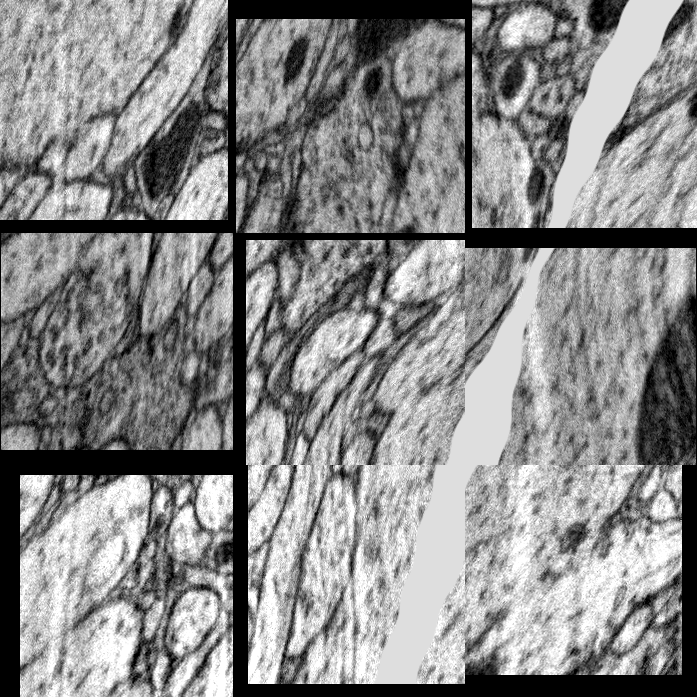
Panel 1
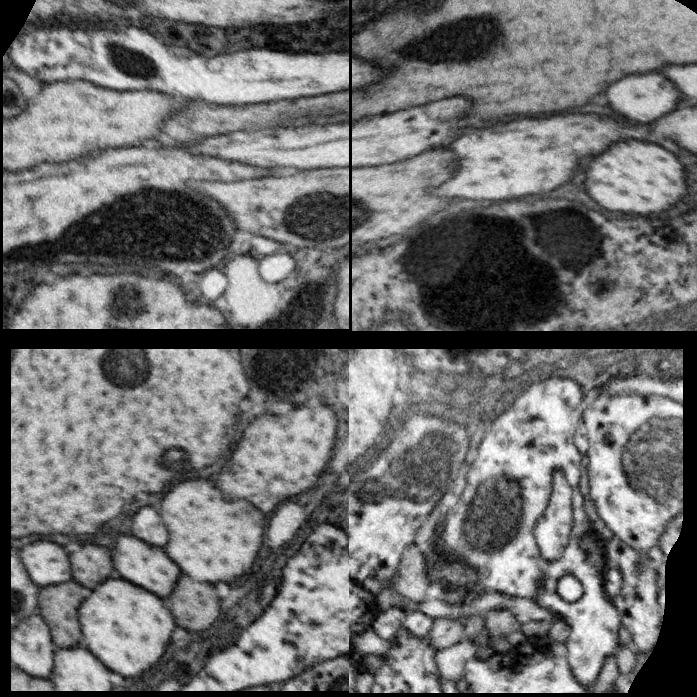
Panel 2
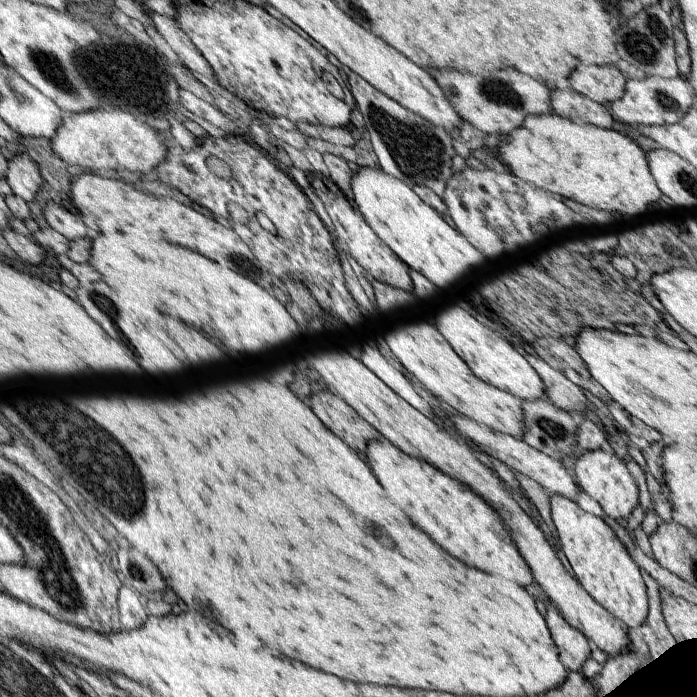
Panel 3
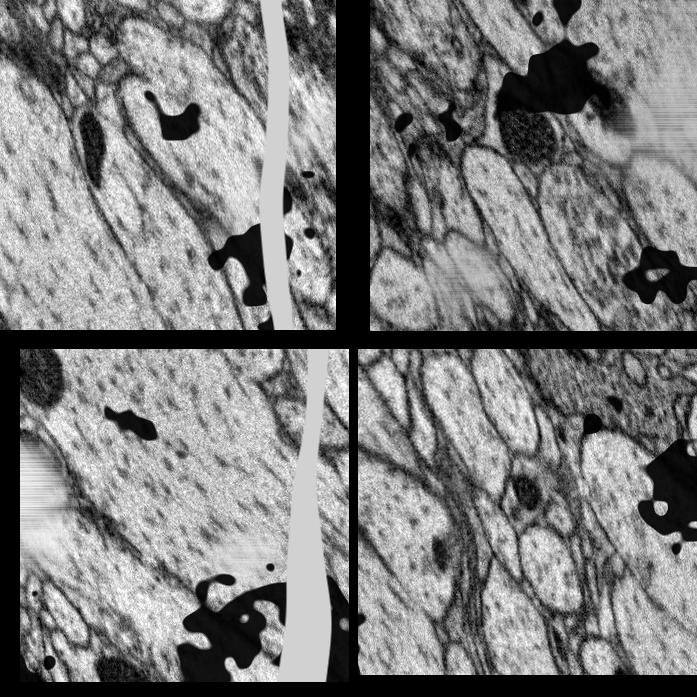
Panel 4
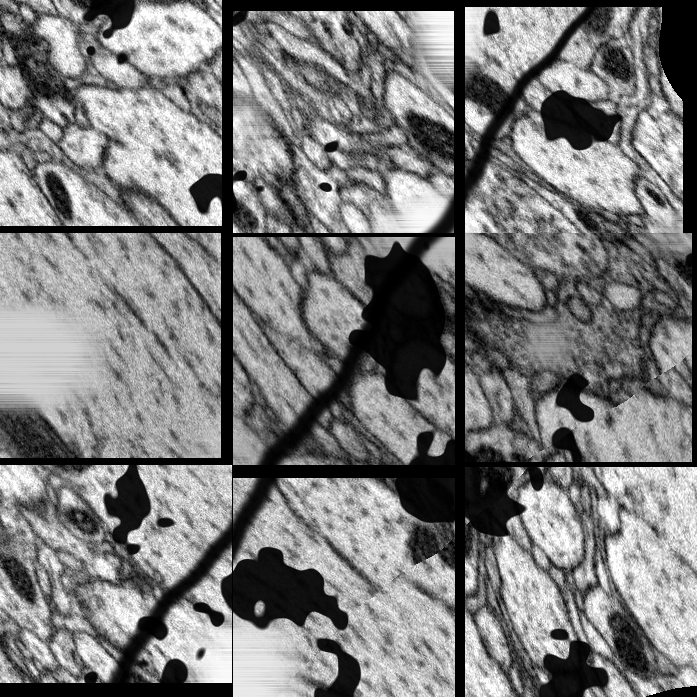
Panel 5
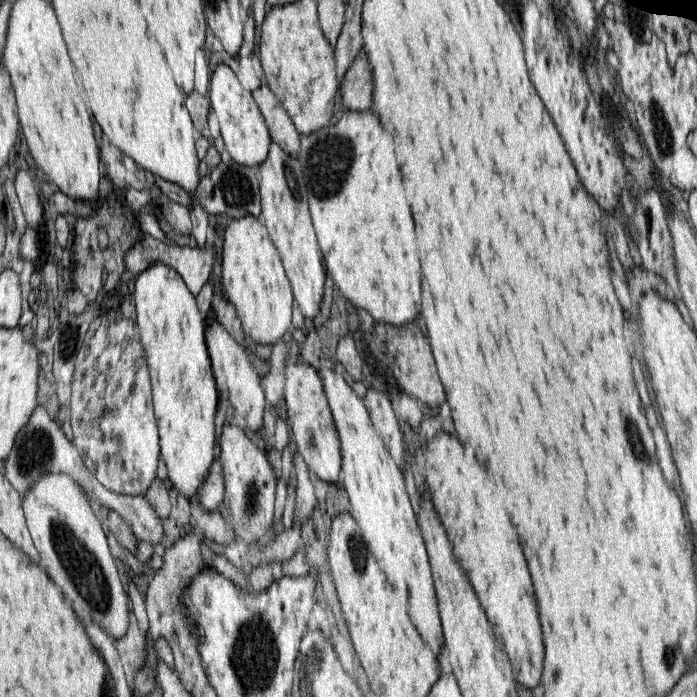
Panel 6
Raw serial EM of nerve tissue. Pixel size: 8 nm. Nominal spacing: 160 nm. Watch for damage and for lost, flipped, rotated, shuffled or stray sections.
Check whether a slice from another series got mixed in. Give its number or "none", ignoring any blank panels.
2

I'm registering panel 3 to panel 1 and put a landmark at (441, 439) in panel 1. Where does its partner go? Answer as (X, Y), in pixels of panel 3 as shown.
(270, 460)

